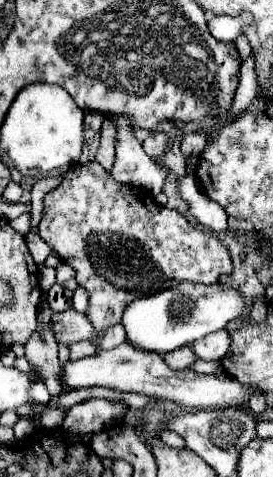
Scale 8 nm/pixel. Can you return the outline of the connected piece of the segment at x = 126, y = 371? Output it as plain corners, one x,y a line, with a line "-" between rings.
121,344
113,350
101,350
89,358
81,360
67,360
61,364
61,378
63,384
69,388
89,388
89,386
105,386
119,392
137,392
157,400
169,400
185,408
221,408
221,406
243,406
247,404
247,394
257,392
253,388
243,388
243,384
235,382
235,378
221,374
219,376
205,376
197,372
177,372
171,370
161,354
155,352
139,352
131,348
131,344

